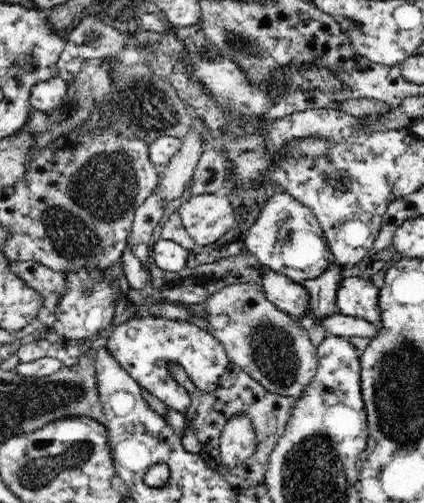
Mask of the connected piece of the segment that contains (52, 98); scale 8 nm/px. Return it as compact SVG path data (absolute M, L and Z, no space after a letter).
M52 75L47 79L40 79L31 87L30 102L33 109L52 111L60 106L66 96L68 85L60 75Z

